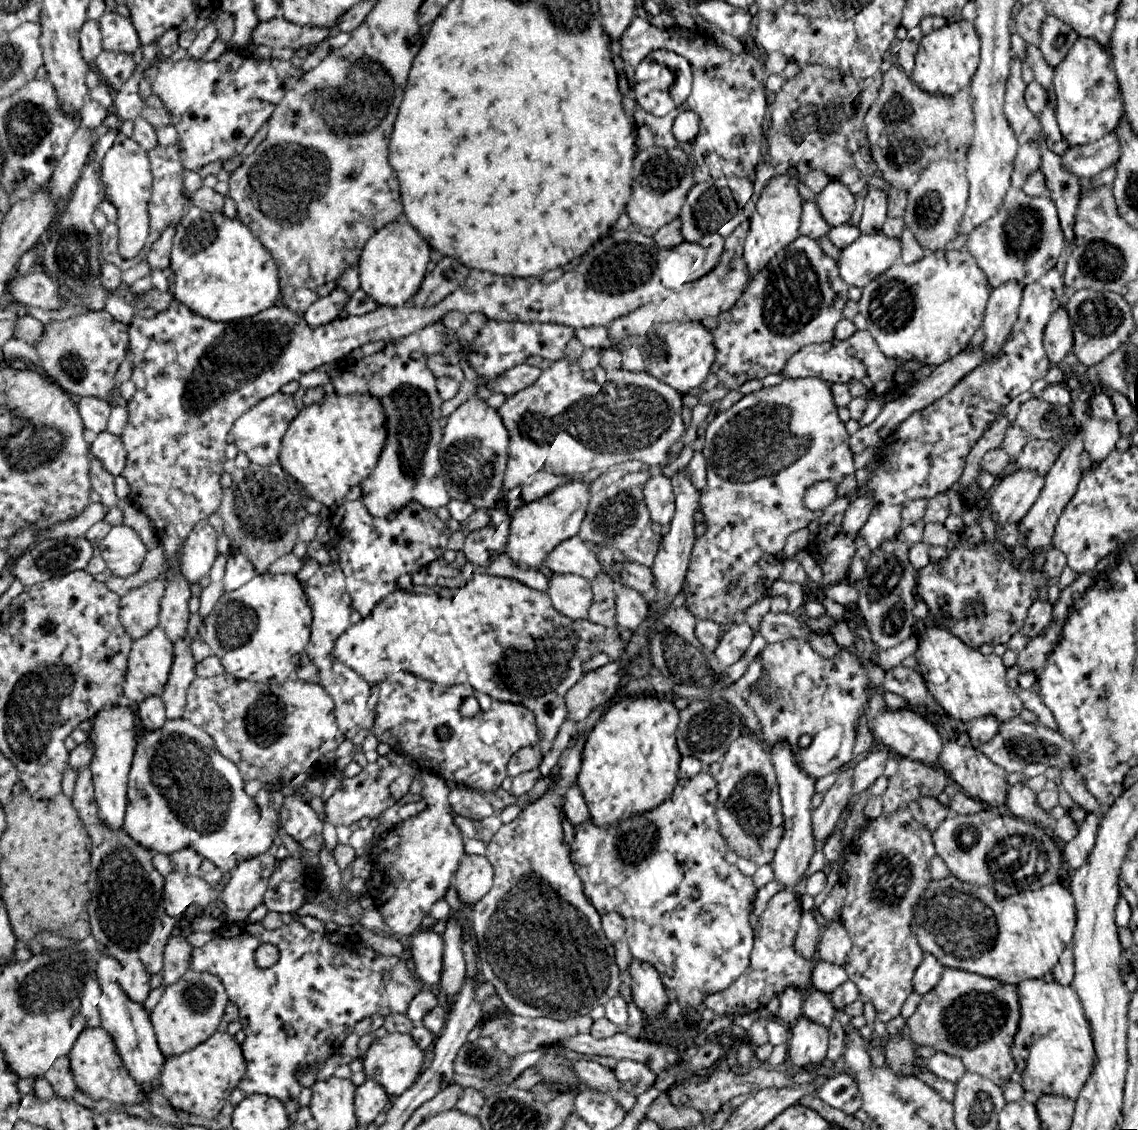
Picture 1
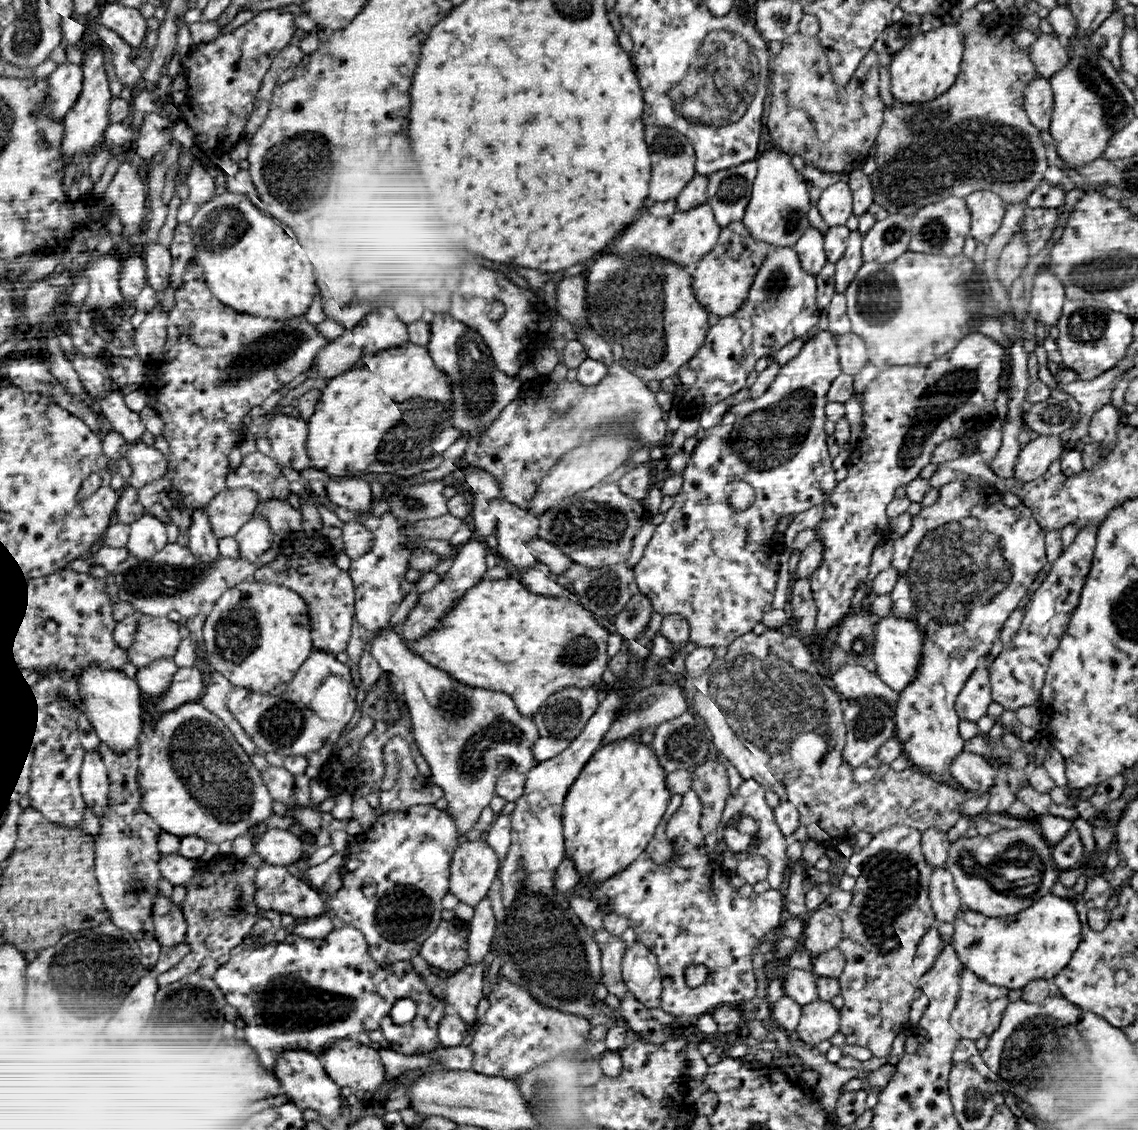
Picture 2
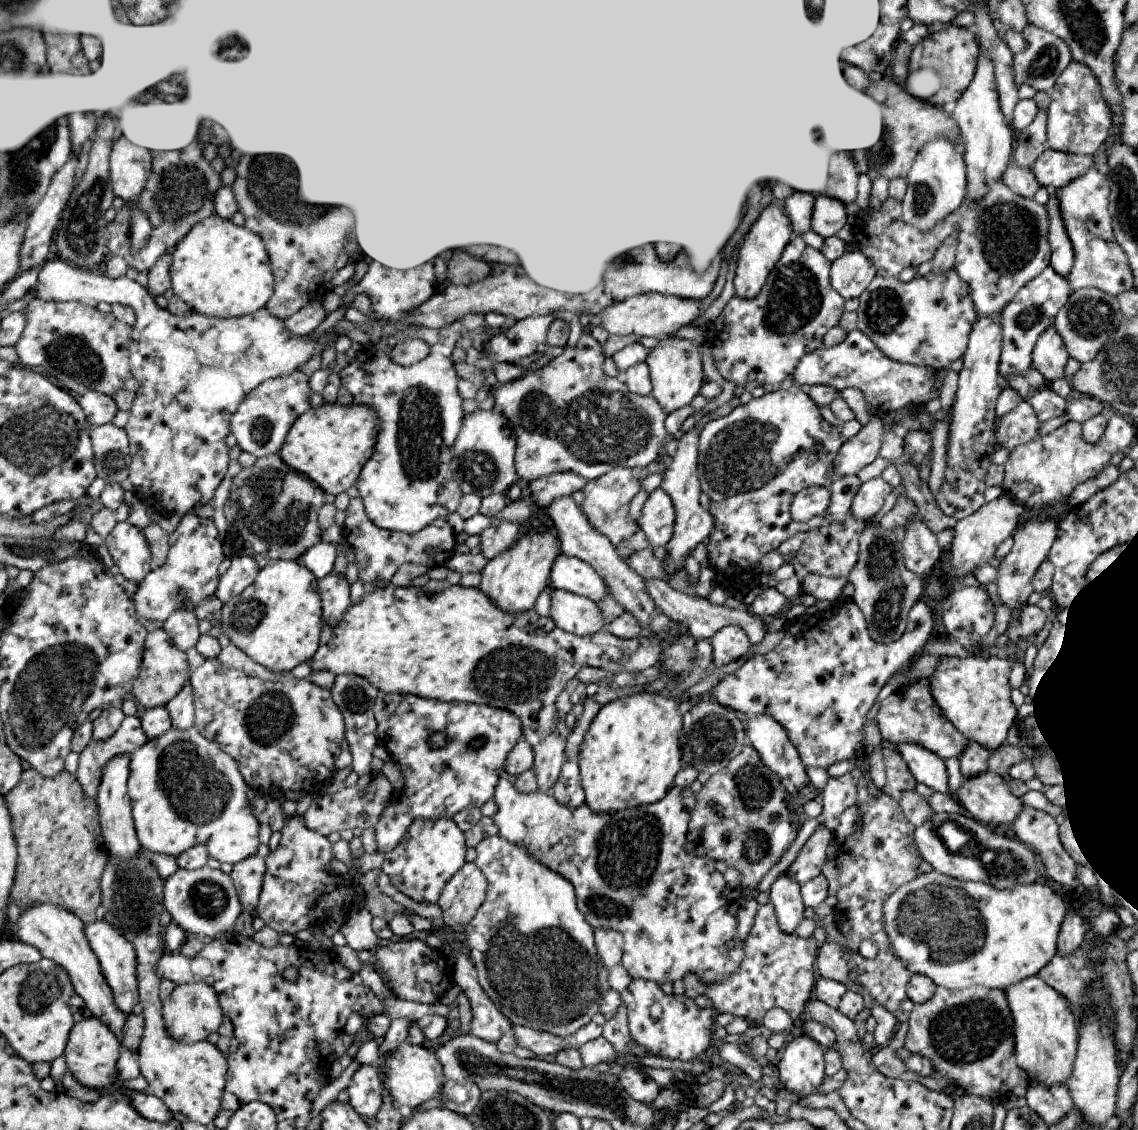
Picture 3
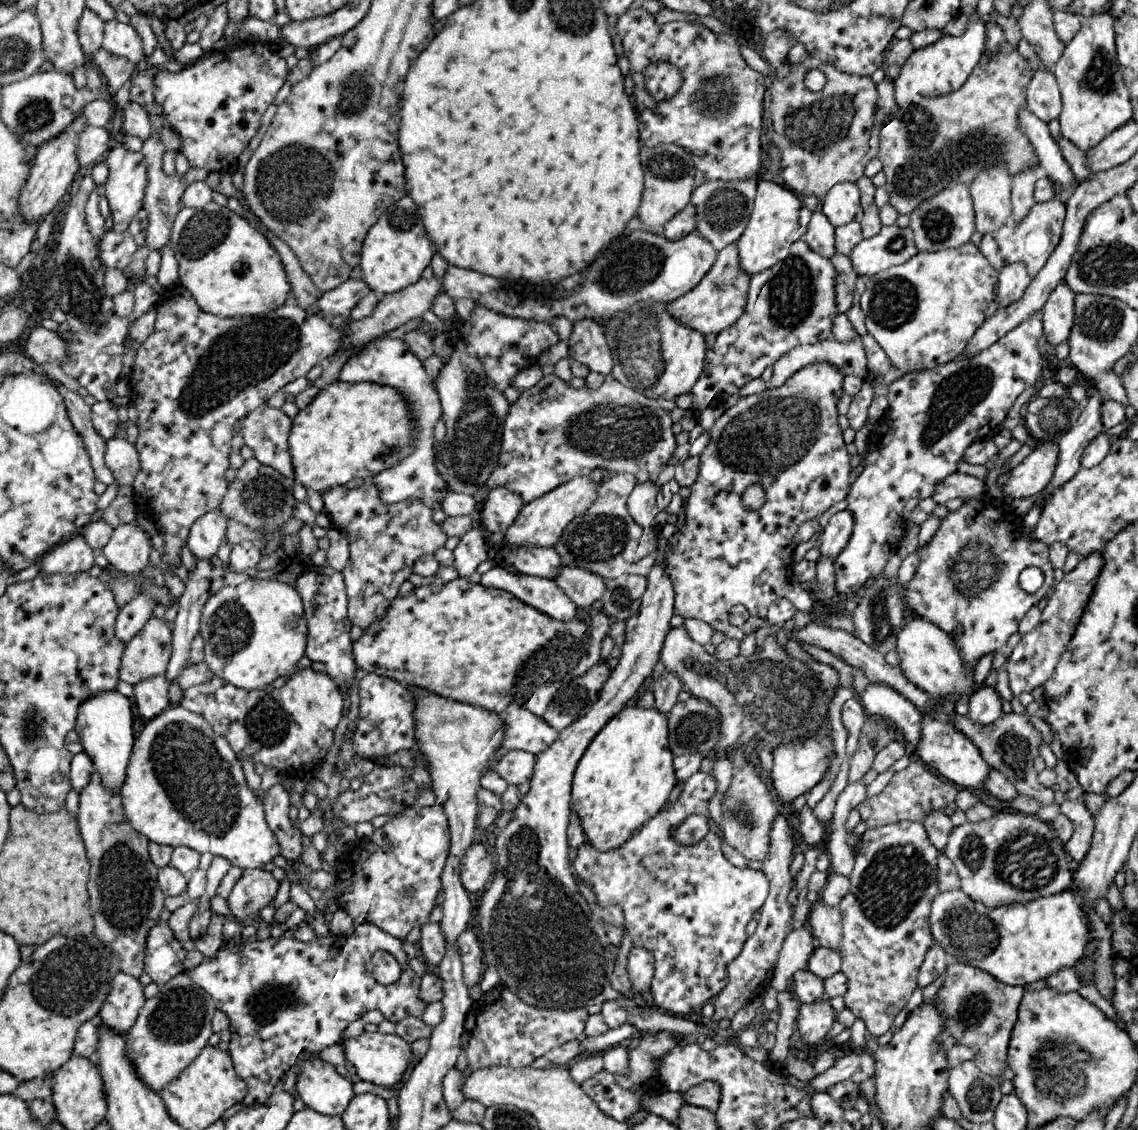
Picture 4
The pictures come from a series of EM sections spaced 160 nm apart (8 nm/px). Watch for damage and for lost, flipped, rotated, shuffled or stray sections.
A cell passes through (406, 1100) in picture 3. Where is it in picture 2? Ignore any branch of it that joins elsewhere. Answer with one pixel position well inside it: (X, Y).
(351, 1065)

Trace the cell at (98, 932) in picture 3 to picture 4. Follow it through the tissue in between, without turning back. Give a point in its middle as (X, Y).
(126, 1002)

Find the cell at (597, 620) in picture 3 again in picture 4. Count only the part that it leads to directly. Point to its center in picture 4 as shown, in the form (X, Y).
(540, 593)

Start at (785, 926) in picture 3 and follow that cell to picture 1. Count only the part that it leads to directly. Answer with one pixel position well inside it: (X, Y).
(790, 860)

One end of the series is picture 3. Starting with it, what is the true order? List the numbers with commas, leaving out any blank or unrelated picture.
3, 1, 4, 2

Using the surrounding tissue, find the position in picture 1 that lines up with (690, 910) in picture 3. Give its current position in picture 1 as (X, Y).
(696, 902)

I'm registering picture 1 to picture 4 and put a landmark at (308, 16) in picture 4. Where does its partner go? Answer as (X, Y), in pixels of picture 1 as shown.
(308, 15)

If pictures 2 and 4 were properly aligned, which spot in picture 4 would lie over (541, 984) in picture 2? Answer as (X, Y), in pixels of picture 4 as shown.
(540, 967)

